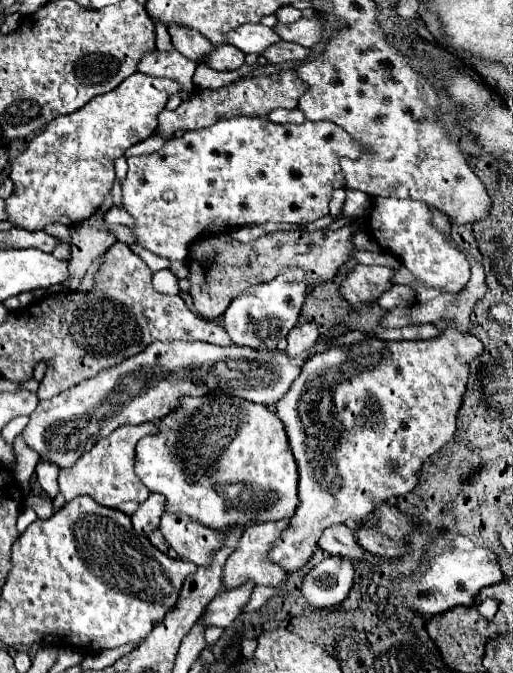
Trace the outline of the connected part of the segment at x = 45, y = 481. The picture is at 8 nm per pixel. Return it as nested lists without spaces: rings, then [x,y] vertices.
[[[39,462],[35,472],[37,472],[41,488],[49,494],[49,498],[55,498],[59,494],[59,488],[57,488],[59,466],[53,466],[53,462]]]

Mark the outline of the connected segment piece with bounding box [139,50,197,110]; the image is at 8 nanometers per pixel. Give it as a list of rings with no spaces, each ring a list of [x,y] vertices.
[[[173,50],[169,56],[161,56],[159,52],[155,52],[149,58],[143,58],[139,72],[153,78],[169,78],[179,84],[179,92],[171,96],[171,106],[167,106],[169,110],[173,110],[181,104],[181,92],[193,90],[193,75],[196,67],[196,63],[179,54],[177,50]]]

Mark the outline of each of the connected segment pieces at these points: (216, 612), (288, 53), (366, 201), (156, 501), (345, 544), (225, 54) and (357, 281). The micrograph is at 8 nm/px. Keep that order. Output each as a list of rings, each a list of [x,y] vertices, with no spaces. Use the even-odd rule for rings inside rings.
[[[239,586],[233,590],[233,594],[217,594],[217,598],[209,602],[201,616],[203,628],[227,628],[241,614],[241,606],[249,600],[249,590],[253,590],[253,586]]]
[[[277,42],[269,48],[265,48],[265,52],[261,52],[263,58],[267,58],[269,62],[273,64],[279,64],[279,62],[301,62],[309,56],[309,48],[305,46],[299,46],[299,44],[293,44],[293,42]]]
[[[347,190],[343,212],[339,218],[361,218],[367,214],[369,204],[371,204],[369,194],[359,192],[359,190]]]
[[[151,492],[149,498],[139,504],[137,512],[131,514],[133,528],[139,534],[149,534],[151,530],[157,530],[159,528],[159,520],[161,520],[161,514],[165,512],[163,506],[165,506],[165,496]]]
[[[335,524],[323,530],[319,542],[323,550],[331,552],[333,556],[345,556],[345,558],[361,558],[363,550],[359,548],[355,540],[355,530],[351,530],[345,524]]]
[[[223,44],[213,46],[213,50],[203,58],[203,62],[207,62],[207,66],[211,66],[213,70],[235,70],[245,64],[245,54],[241,54],[241,50],[233,46]]]
[[[357,264],[339,286],[343,298],[351,304],[367,304],[375,302],[385,290],[391,288],[391,268],[385,266],[365,266]]]

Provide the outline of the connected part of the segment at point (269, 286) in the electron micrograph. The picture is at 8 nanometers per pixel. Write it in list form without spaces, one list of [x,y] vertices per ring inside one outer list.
[[[285,270],[275,280],[255,286],[245,294],[233,298],[229,308],[223,314],[225,330],[235,346],[249,346],[255,350],[275,350],[277,342],[289,334],[289,330],[297,324],[301,306],[305,302],[307,282],[301,270]]]

